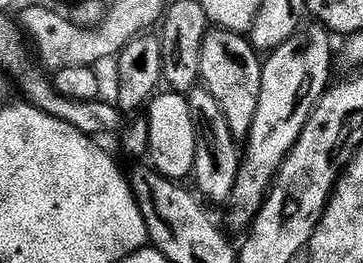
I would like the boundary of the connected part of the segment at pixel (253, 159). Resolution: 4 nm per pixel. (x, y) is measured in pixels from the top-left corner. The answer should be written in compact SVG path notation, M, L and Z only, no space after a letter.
M312 22L308 26L301 27L288 41L267 53L263 61L258 114L254 114L254 126L246 141L248 156L246 152L246 159L240 165L232 198L226 208L229 222L241 230L247 229L260 212L284 159L298 142L306 122L316 111L316 105L328 91L333 79L333 37L319 23Z

